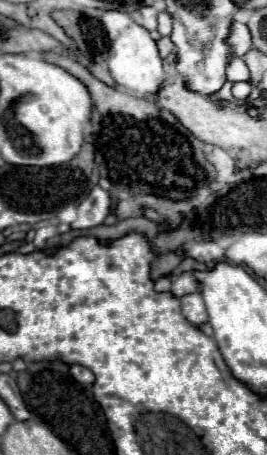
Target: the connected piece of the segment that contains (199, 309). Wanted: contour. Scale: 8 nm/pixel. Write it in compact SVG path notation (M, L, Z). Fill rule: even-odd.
M192 293L180 299L182 305L182 315L188 319L188 323L192 323L194 327L202 325L208 321L208 313L204 309L204 301L200 297L200 293Z

